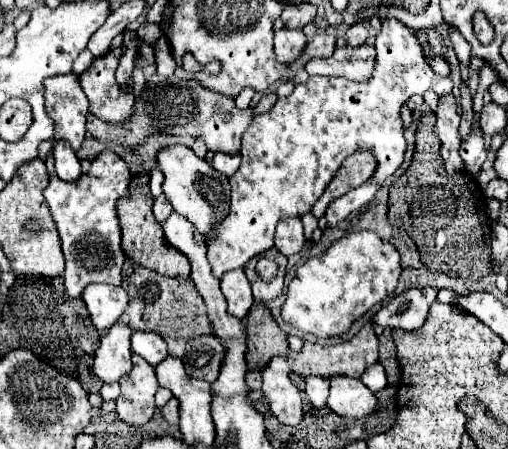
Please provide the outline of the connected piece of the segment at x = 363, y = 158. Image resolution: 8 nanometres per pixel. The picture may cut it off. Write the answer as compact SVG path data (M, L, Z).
M360 150L360 152L352 154L352 156L348 156L348 158L344 160L342 168L336 172L334 180L330 182L330 186L326 188L326 192L322 194L322 198L314 204L312 216L316 216L316 218L324 216L326 206L328 206L334 198L338 198L338 196L346 194L348 190L364 184L364 182L374 174L374 168L376 168L376 160L374 160L374 156L372 156L370 152L366 152L366 150Z

